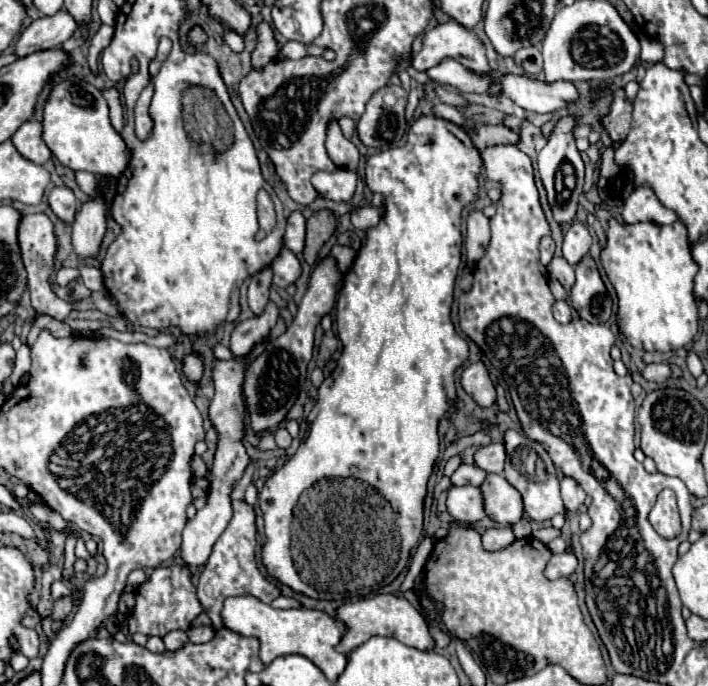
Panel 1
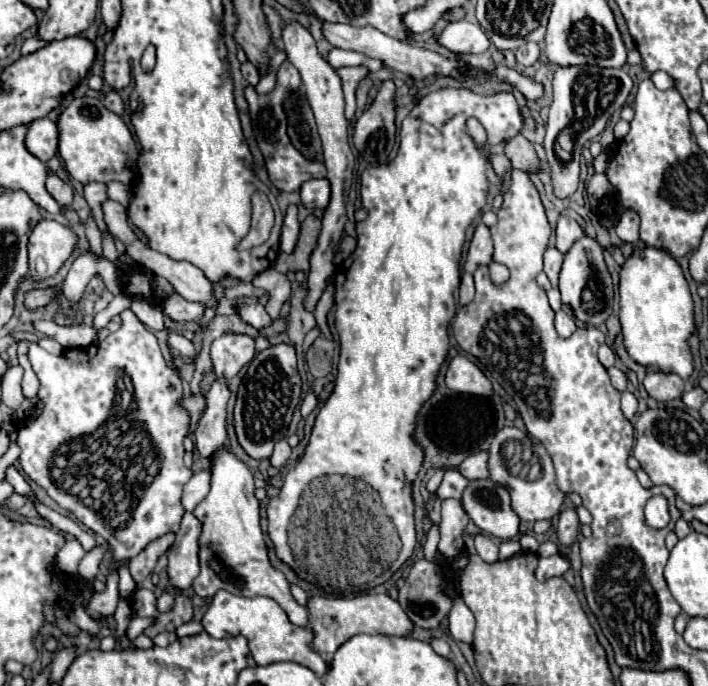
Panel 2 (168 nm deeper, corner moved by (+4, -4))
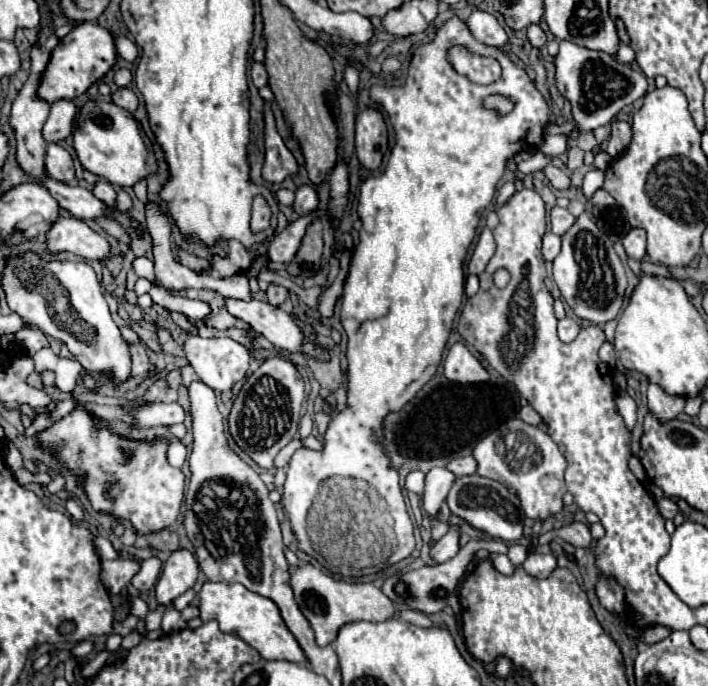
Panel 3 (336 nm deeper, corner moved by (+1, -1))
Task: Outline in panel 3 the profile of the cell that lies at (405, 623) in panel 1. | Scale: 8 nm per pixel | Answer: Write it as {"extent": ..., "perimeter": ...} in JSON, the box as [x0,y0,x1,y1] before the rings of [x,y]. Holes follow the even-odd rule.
{"extent":[290,565,396,647],"perimeter":[[[300,565],[298,569],[292,571],[290,585],[294,589],[296,601],[300,611],[306,615],[310,621],[314,633],[316,633],[316,643],[320,647],[330,645],[340,627],[354,623],[354,621],[372,621],[372,623],[382,623],[388,621],[396,615],[394,603],[382,593],[372,583],[346,583],[346,581],[334,581],[330,575],[322,573],[322,569],[316,569],[314,565]]]}

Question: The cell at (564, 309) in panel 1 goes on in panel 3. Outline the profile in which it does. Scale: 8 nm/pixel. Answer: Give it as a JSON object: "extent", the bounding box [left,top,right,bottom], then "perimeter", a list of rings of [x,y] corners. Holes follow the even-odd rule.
{"extent":[558,317,580,343],"perimeter":[[[564,317],[564,319],[558,321],[558,337],[560,337],[564,343],[572,341],[572,339],[578,335],[578,331],[580,331],[580,325],[578,325],[572,317]]]}

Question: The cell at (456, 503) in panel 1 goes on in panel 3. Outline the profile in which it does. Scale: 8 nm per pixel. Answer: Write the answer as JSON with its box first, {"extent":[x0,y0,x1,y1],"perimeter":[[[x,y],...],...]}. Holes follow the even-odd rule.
{"extent":[430,525,460,563],"perimeter":[[[452,525],[448,529],[448,533],[432,545],[430,555],[436,563],[444,563],[444,561],[452,559],[458,551],[460,551],[460,527]]]}

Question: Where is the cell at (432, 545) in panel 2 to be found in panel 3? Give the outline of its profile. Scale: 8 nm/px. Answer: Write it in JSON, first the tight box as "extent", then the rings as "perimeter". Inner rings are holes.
{"extent":[422,467,456,519],"perimeter":[[[434,467],[428,471],[426,489],[422,493],[422,507],[426,509],[430,519],[434,519],[434,515],[438,513],[440,505],[448,497],[448,491],[452,489],[454,481],[456,481],[456,475],[450,473],[446,467]]]}

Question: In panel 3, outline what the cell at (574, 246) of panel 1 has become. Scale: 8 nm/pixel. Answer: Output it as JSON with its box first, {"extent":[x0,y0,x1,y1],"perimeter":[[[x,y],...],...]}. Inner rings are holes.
{"extent":[550,207,576,237],"perimeter":[[[554,207],[554,209],[550,211],[550,223],[552,223],[552,233],[562,237],[562,235],[576,223],[576,217],[574,217],[568,209]]]}

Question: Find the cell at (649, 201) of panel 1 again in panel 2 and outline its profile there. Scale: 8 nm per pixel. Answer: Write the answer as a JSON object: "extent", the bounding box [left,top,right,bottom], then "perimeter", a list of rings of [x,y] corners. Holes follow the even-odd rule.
{"extent":[617,210,639,244],"perimeter":[[[625,210],[619,224],[617,224],[617,236],[623,242],[629,244],[637,244],[639,242],[639,214],[633,210]]]}

